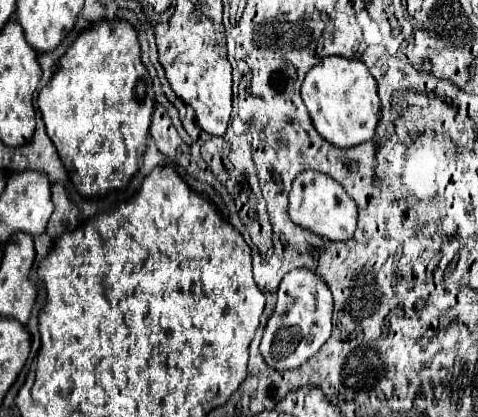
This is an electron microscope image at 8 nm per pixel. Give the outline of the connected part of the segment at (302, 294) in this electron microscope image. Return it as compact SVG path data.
M294 269L286 273L278 287L278 303L264 327L260 341L260 353L264 361L278 369L296 369L326 343L332 331L332 293L326 281L310 269Z

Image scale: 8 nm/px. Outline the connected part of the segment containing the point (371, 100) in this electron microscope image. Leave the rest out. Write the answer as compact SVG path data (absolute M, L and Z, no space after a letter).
M324 57L314 65L302 83L302 99L308 107L314 129L336 147L354 147L374 139L380 119L380 97L376 81L360 59Z

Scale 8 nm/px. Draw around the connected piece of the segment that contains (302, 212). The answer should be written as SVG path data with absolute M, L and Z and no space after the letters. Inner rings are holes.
M314 169L302 171L294 179L292 189L290 189L288 213L296 225L312 233L318 233L320 237L330 239L330 241L348 241L354 235L356 221L358 221L358 207L354 199L344 191L344 187L332 177L328 177L326 173L320 173Z

